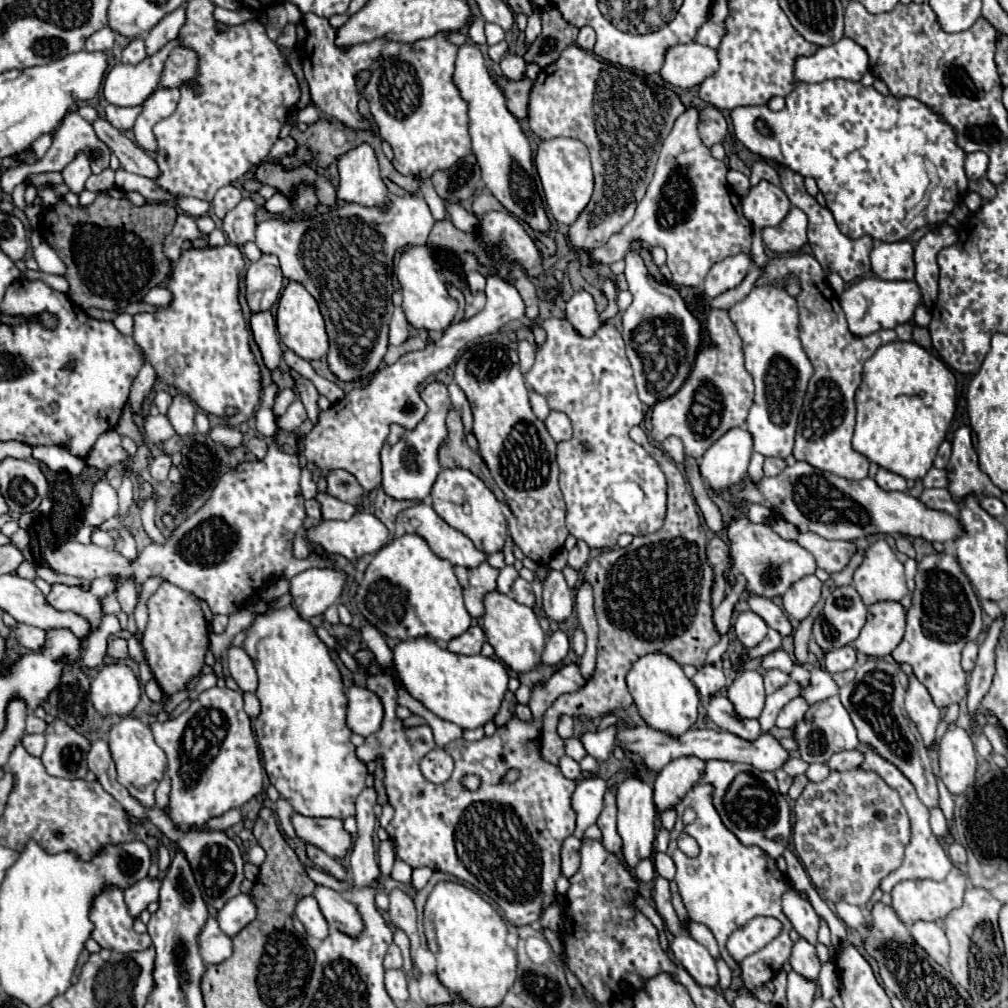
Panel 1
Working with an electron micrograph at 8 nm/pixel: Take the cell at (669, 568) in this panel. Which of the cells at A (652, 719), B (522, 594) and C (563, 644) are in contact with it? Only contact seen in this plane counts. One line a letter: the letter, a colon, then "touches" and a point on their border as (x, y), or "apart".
A: touches (640, 658)
B: apart
C: apart

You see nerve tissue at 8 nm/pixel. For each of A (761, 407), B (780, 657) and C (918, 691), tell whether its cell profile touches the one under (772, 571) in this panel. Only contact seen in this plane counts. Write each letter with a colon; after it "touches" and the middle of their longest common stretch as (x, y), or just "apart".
A: apart
B: apart
C: apart

